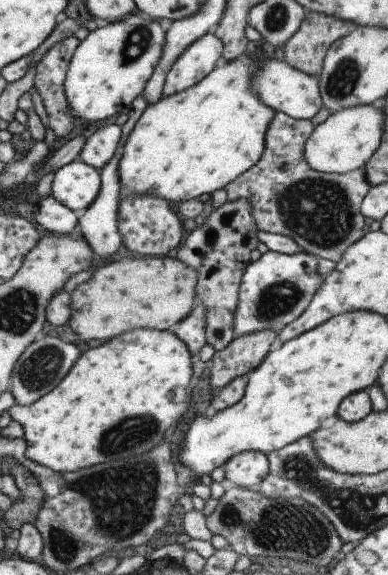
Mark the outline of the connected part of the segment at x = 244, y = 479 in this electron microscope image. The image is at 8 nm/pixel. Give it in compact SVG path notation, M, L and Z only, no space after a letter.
M241 452L233 456L224 466L226 477L234 485L246 489L257 489L271 472L268 454L263 452Z

